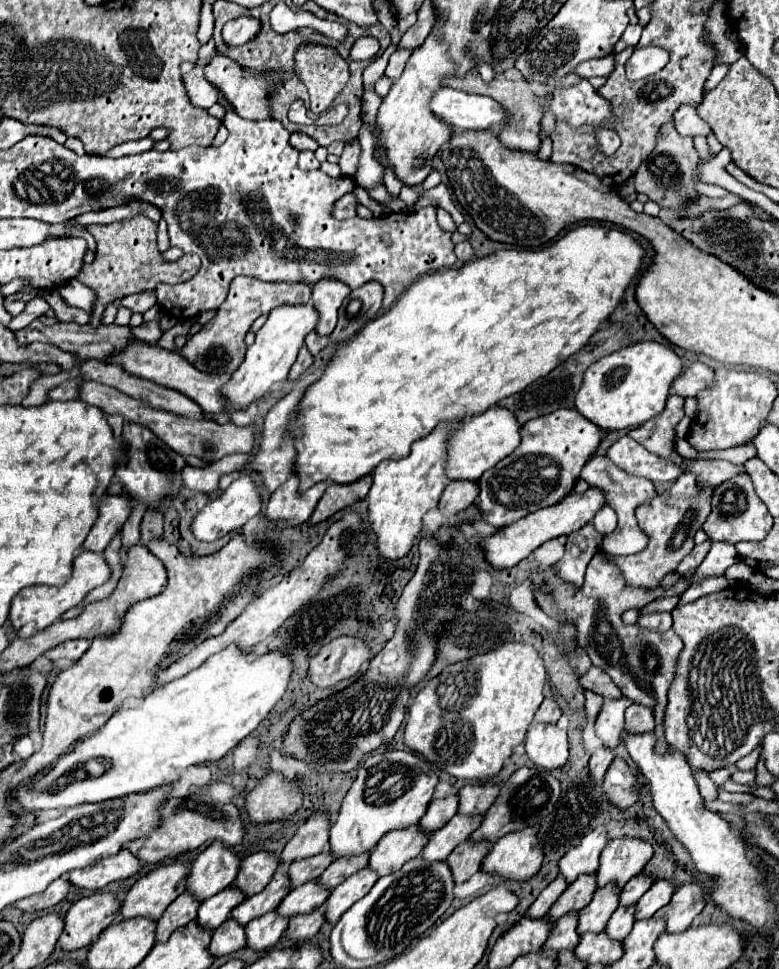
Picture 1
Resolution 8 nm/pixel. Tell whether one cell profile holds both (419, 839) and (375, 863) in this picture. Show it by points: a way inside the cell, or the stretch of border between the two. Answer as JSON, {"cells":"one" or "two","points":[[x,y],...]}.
{"cells":"one","points":[[404,854]]}

